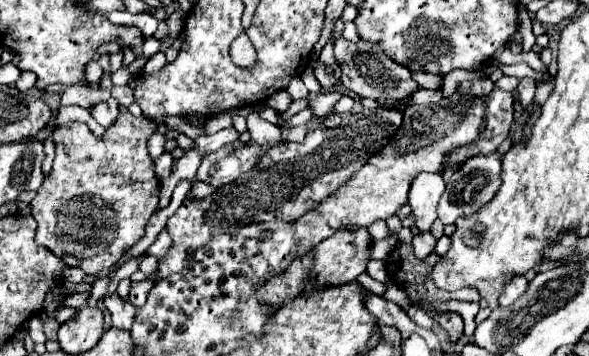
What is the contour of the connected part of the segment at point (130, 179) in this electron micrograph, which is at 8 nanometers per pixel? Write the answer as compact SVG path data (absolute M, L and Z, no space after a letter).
M127 108L119 110L121 114L117 122L105 132L103 138L95 138L81 122L63 124L53 130L53 168L37 190L37 196L31 200L33 218L37 222L37 244L43 244L67 266L81 268L89 276L103 268L111 268L123 252L143 236L149 216L159 208L161 184L155 174L155 164L147 152L147 140L157 126L145 116L133 116Z

